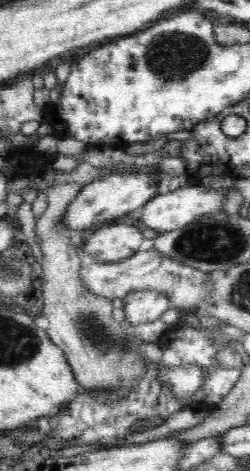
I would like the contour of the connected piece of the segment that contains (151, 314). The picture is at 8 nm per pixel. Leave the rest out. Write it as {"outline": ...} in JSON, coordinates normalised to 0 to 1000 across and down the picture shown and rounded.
{"outline":[[[528,618],[492,633],[508,690],[568,690],[640,677],[680,656],[676,631],[632,618]]]}

